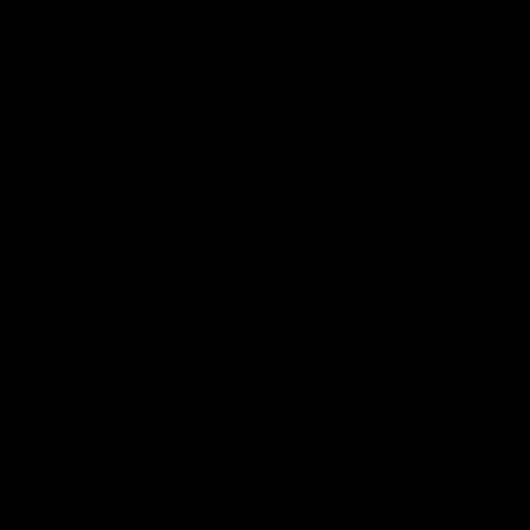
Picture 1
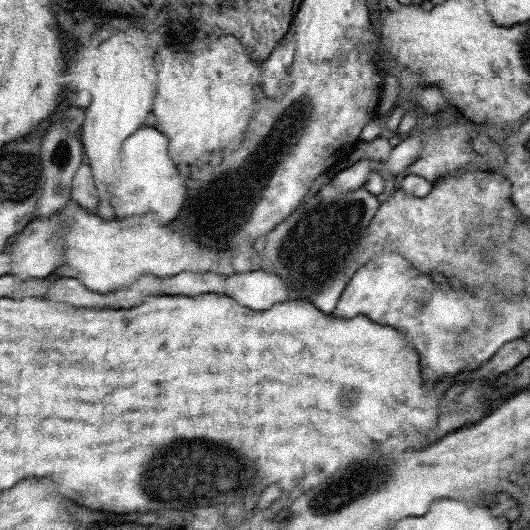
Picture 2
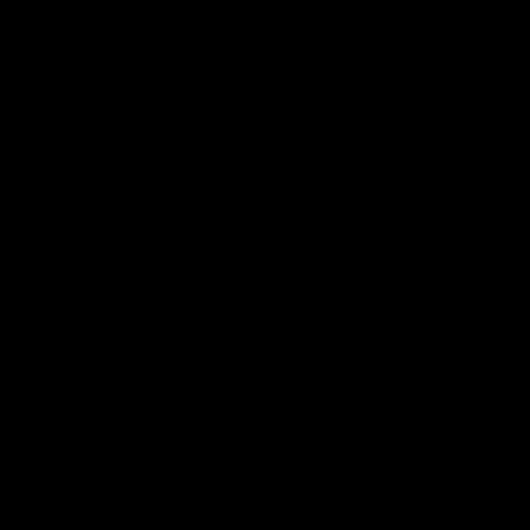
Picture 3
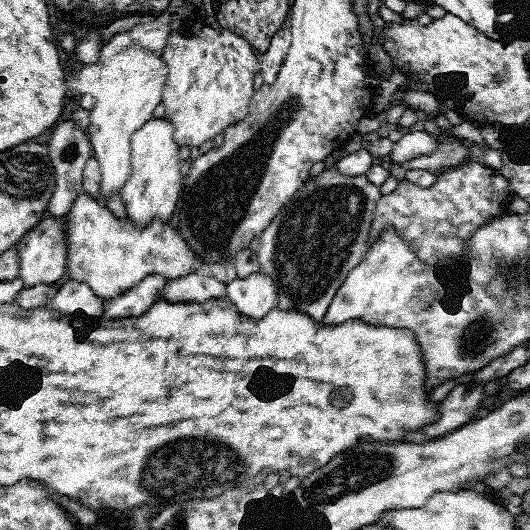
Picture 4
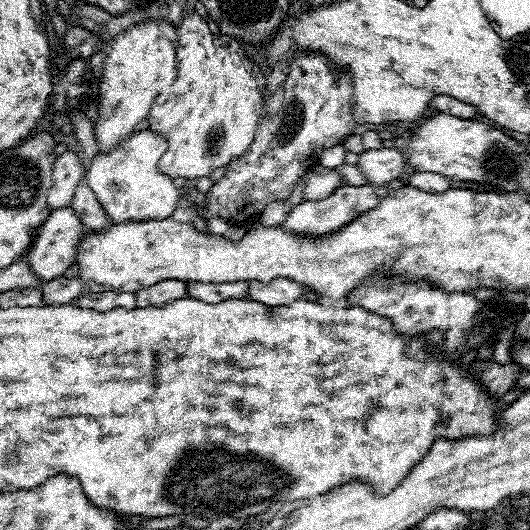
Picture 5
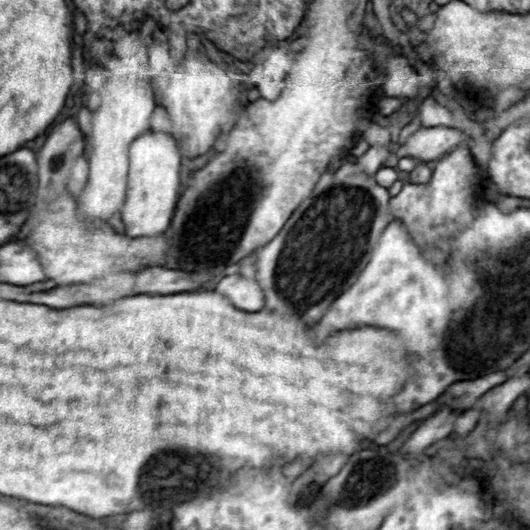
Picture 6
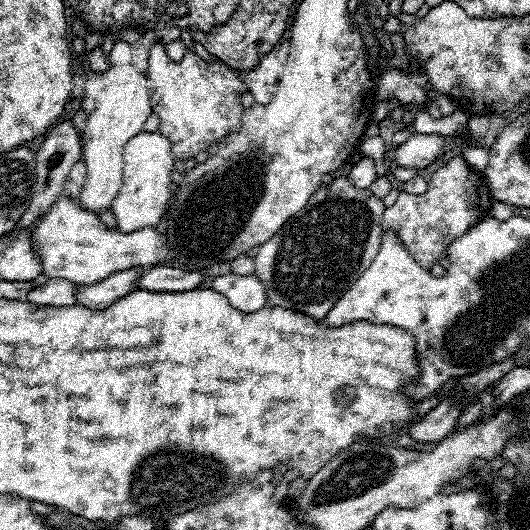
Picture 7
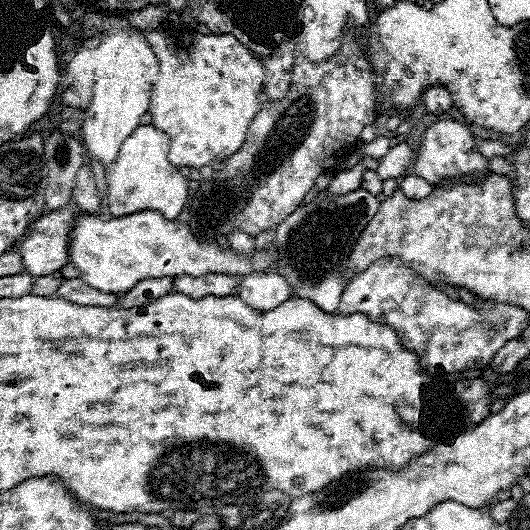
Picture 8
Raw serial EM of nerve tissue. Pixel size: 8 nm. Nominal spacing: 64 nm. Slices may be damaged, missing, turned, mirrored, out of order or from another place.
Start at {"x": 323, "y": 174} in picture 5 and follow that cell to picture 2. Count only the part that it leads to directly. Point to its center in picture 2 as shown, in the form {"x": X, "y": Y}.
{"x": 353, "y": 178}

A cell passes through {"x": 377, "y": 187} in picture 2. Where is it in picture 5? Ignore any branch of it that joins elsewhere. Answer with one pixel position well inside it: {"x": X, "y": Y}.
{"x": 352, "y": 177}

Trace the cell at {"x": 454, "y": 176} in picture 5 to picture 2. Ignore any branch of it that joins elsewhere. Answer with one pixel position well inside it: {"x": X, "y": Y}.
{"x": 448, "y": 150}

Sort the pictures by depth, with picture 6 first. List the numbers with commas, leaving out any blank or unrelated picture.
6, 7, 4, 2, 8, 5

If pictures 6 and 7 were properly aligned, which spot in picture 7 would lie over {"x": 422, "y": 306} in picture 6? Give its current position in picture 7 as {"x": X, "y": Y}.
{"x": 418, "y": 304}

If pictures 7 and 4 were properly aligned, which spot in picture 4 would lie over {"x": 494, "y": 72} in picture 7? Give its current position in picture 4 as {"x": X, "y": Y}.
{"x": 502, "y": 89}

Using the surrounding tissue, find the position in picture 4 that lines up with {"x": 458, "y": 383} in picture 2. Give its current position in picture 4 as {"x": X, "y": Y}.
{"x": 467, "y": 380}

